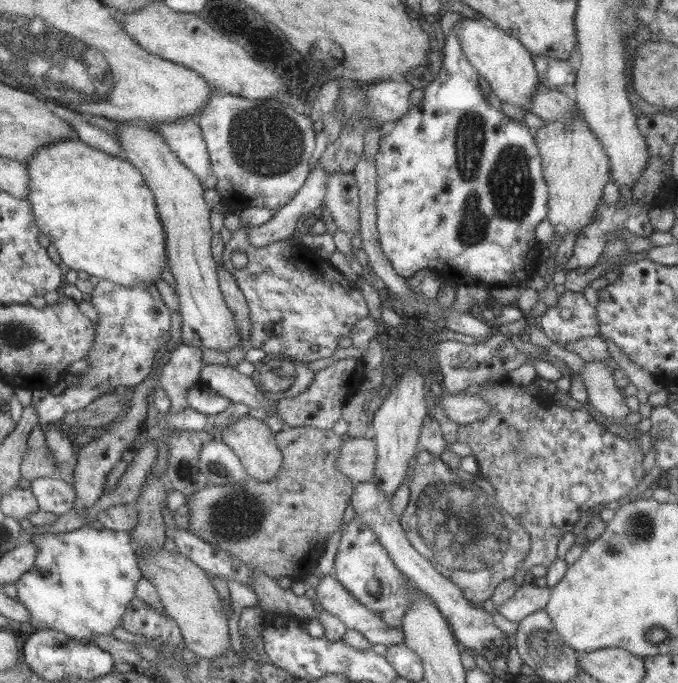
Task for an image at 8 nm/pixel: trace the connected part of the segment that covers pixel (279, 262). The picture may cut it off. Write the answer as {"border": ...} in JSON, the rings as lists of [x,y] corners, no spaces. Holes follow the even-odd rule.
{"border":[[[243,221],[241,226],[231,233],[222,250],[222,266],[233,276],[246,301],[250,323],[249,348],[261,349],[264,354],[283,354],[284,357],[302,363],[331,356],[334,349],[338,348],[337,340],[348,338],[358,319],[368,315],[359,289],[350,284],[329,261],[321,259],[301,242],[292,243],[281,239],[269,241],[263,247],[253,247],[247,241],[249,228],[251,225]],[[235,250],[243,251],[247,256],[247,265],[243,269],[237,270],[231,263],[231,254]]]}

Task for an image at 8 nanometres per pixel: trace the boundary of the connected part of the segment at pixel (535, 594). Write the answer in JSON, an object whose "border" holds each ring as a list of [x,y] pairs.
{"border":[[[523,583],[516,588],[511,598],[503,600],[501,606],[497,606],[492,612],[497,612],[501,618],[518,623],[529,614],[543,609],[549,600],[549,594],[549,585],[537,587]]]}

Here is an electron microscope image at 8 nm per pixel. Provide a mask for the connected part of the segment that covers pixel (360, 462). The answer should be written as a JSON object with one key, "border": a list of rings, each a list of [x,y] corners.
{"border":[[[345,437],[339,447],[335,466],[337,470],[352,480],[353,484],[372,482],[377,452],[371,438]]]}

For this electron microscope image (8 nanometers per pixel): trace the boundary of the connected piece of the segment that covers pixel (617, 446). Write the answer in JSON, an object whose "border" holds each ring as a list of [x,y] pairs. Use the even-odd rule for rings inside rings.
{"border":[[[502,377],[480,385],[483,389],[476,396],[486,401],[492,407],[492,412],[483,419],[458,425],[457,442],[469,446],[470,455],[475,458],[478,466],[477,475],[487,480],[495,490],[497,506],[511,515],[529,535],[530,552],[523,559],[523,572],[530,572],[533,566],[548,567],[556,559],[558,542],[566,532],[571,531],[581,516],[603,503],[628,496],[631,488],[637,486],[645,474],[643,454],[639,450],[637,438],[626,440],[608,432],[599,423],[597,416],[585,409],[551,408],[551,412],[545,412],[545,422],[541,422],[535,408],[531,408],[533,398],[525,398],[518,384]],[[574,484],[585,484],[589,488],[590,495],[585,502],[577,504],[570,501],[569,488]]]}

